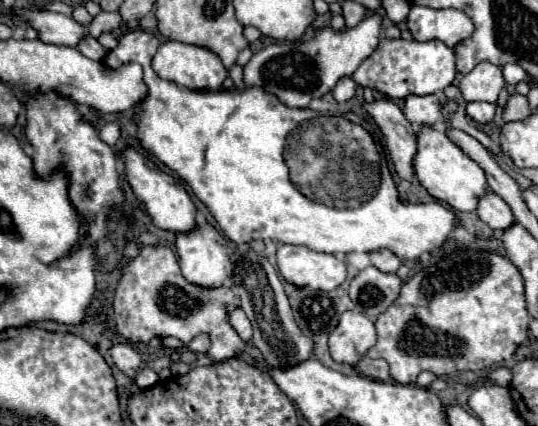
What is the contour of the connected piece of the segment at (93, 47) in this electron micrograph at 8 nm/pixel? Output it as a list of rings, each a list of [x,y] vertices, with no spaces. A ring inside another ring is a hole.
[[[92,37],[82,39],[80,45],[78,45],[78,49],[80,49],[82,55],[86,55],[86,57],[90,57],[90,59],[96,59],[96,61],[102,61],[104,55],[108,53],[108,49],[102,47],[102,45],[100,45],[96,39],[92,39]]]

